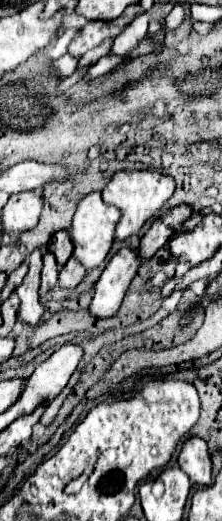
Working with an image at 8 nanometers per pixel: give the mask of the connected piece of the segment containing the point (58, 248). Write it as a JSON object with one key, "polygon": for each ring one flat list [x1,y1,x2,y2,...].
{"polygon":[[68,231,54,233,50,243,48,243,48,249,54,253,56,263,62,267,70,259,70,255,72,255,72,239,70,239]]}

